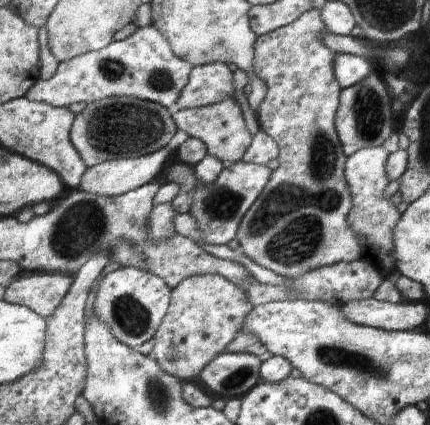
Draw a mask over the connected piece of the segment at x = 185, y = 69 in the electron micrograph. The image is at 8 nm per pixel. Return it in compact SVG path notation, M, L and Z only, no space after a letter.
M150 24L139 26L123 41L61 62L51 79L38 82L24 97L66 108L74 103L89 104L102 98L128 96L172 109L191 82L192 67L176 55L167 37Z

